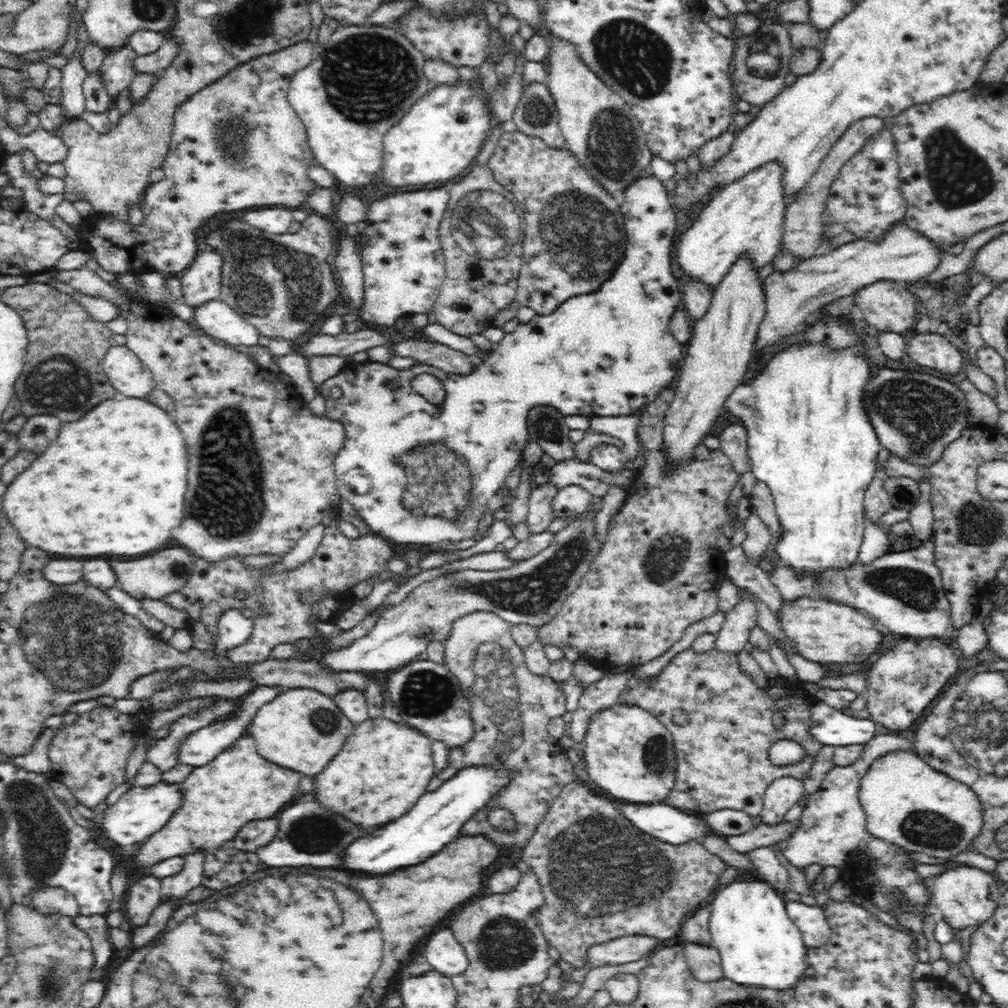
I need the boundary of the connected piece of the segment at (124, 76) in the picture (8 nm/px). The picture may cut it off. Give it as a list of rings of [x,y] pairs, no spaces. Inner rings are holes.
[[[130,46],[116,48],[107,53],[99,68],[100,81],[109,96],[117,94],[135,79],[134,60],[137,52]]]

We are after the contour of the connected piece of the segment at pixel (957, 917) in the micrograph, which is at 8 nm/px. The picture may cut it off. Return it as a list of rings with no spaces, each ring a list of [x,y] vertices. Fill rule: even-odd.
[[[962,865],[949,869],[931,880],[931,898],[942,911],[943,920],[952,927],[953,931],[960,931],[971,926],[980,927],[988,922],[996,911],[998,899],[998,883],[987,873],[977,867]]]

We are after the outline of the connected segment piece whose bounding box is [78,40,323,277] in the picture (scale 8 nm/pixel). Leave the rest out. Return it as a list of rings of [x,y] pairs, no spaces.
[[[302,41],[300,43],[293,44],[288,48],[273,52],[272,54],[264,54],[262,56],[252,58],[251,61],[244,62],[236,66],[235,69],[228,70],[223,77],[212,82],[208,86],[205,86],[202,90],[192,94],[188,100],[182,102],[176,107],[173,114],[173,126],[171,140],[168,144],[167,157],[164,158],[163,165],[160,166],[164,170],[164,180],[151,183],[148,188],[145,189],[145,193],[142,196],[142,203],[140,204],[143,209],[143,222],[139,225],[124,224],[124,221],[120,221],[120,218],[116,215],[106,213],[106,216],[94,216],[94,218],[88,218],[80,228],[78,228],[78,248],[80,250],[86,250],[94,256],[94,260],[106,270],[106,272],[114,272],[114,277],[118,274],[126,274],[126,272],[138,272],[140,270],[140,264],[144,268],[154,268],[154,271],[163,272],[182,272],[186,270],[192,262],[194,262],[194,256],[198,252],[198,246],[196,246],[196,232],[202,228],[202,222],[204,220],[210,220],[212,216],[216,216],[216,210],[218,212],[234,212],[234,210],[248,211],[248,208],[256,208],[256,206],[265,207],[279,207],[279,208],[293,208],[296,209],[301,204],[306,202],[306,199],[318,188],[317,184],[309,177],[309,168],[314,166],[315,157],[313,156],[312,149],[309,148],[308,137],[306,130],[304,129],[303,122],[294,112],[292,105],[288,103],[287,95],[289,89],[290,79],[293,74],[296,74],[297,70],[308,66],[323,49],[322,45],[318,41]]]

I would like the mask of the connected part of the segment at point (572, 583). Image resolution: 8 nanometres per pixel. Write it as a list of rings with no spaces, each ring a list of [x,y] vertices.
[[[594,519],[568,522],[568,526],[555,534],[548,548],[512,568],[490,571],[468,568],[419,584],[400,603],[384,610],[365,636],[346,647],[320,654],[316,662],[334,673],[402,668],[416,660],[430,642],[444,642],[455,620],[472,611],[492,611],[512,625],[541,627],[557,615],[566,598],[579,586],[600,548],[594,537]]]

